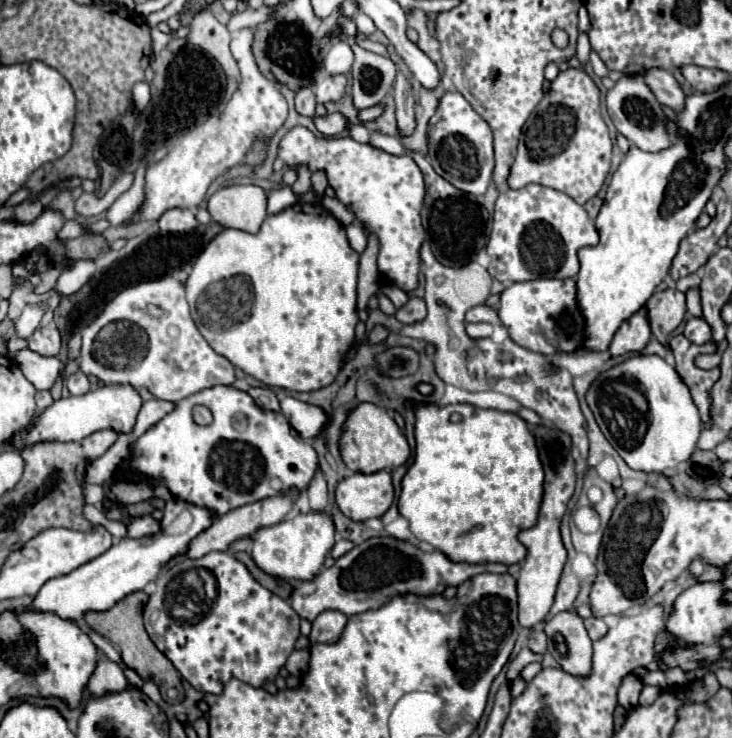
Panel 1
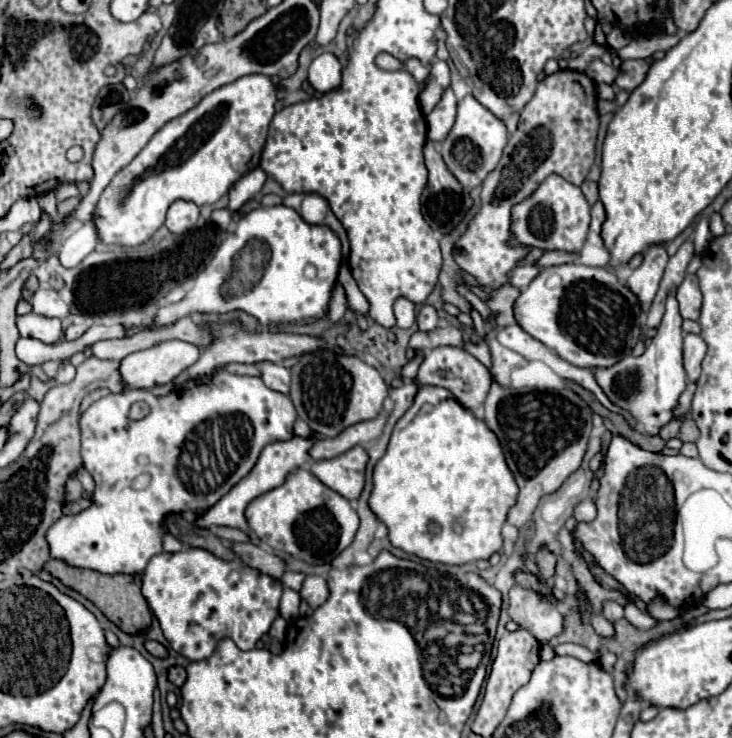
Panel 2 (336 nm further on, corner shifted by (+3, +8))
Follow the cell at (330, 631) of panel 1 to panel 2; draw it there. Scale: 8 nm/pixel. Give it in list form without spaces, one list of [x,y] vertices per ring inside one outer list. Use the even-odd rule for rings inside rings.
[[[306,576],[300,588],[300,598],[310,606],[318,608],[328,598],[328,584],[322,576]]]

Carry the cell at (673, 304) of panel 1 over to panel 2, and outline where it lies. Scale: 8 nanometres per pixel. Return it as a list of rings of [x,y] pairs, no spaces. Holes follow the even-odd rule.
[[[686,274],[684,282],[678,288],[676,298],[680,302],[680,314],[686,320],[698,320],[702,306],[702,292],[698,286],[698,278],[694,274]]]

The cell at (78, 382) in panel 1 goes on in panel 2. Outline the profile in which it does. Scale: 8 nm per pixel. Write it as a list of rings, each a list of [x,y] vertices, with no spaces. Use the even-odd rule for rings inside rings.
[[[62,362],[54,380],[56,380],[58,384],[66,384],[66,382],[72,382],[74,376],[76,376],[76,368],[74,368],[70,362]]]

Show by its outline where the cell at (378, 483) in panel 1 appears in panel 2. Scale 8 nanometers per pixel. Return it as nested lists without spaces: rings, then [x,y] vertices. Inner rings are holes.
[[[354,446],[336,458],[314,462],[310,466],[310,472],[334,492],[342,494],[348,500],[356,500],[364,488],[366,462],[366,450],[362,446]]]

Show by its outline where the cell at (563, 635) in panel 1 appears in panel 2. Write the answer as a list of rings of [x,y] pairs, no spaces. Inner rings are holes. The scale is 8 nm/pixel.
[[[522,586],[510,588],[510,600],[508,600],[508,614],[510,618],[520,626],[532,632],[540,644],[550,642],[556,634],[562,632],[564,618],[558,612],[556,606],[542,602],[540,594],[534,590],[526,590]]]

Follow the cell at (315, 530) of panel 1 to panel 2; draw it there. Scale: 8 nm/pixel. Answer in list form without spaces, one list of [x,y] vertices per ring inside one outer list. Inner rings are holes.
[[[304,468],[290,472],[284,484],[254,498],[246,506],[246,520],[262,542],[312,566],[332,562],[350,546],[358,530],[358,514],[350,502]]]

